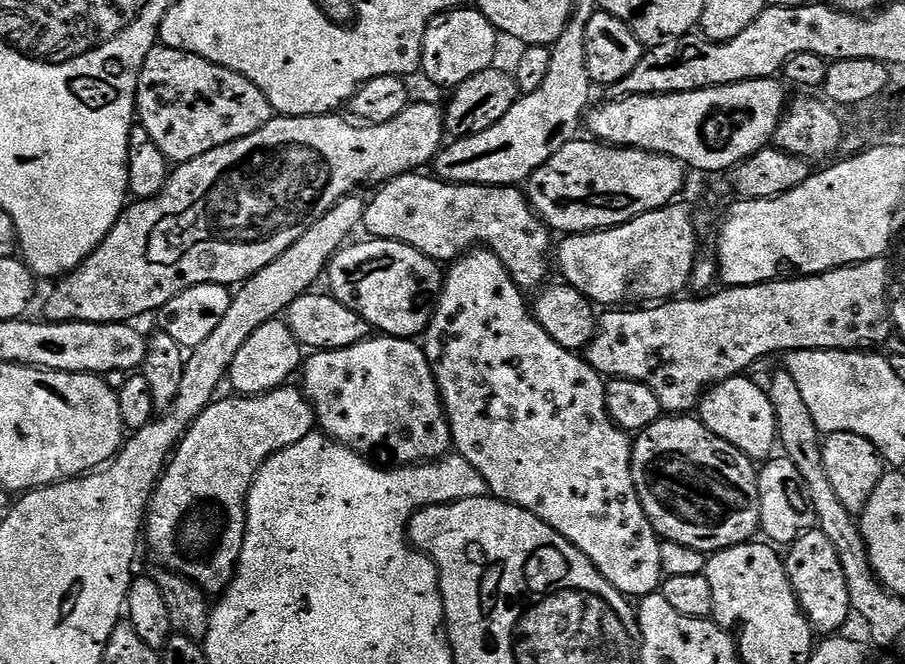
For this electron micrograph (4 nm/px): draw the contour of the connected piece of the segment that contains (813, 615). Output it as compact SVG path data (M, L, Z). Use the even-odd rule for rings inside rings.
M819 530L804 532L787 549L784 568L788 572L788 580L800 603L800 609L820 634L836 634L847 622L852 612L850 594L846 590L846 574L842 574L842 562L838 562L838 553L826 534Z

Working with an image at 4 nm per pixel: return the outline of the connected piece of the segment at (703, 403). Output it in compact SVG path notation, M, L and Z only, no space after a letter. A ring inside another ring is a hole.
M741 374L726 378L721 384L711 385L699 397L698 419L706 426L706 430L710 430L710 434L730 442L753 462L764 462L773 455L772 447L775 449L778 444L776 415L767 391L748 378Z

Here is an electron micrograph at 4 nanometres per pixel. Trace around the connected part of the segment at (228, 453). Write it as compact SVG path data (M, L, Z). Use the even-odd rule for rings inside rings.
M281 386L275 388L272 392L261 392L258 396L240 396L232 398L236 400L221 400L208 405L203 413L196 419L191 428L183 433L182 439L175 449L174 455L171 457L170 463L165 467L151 497L146 513L146 544L148 540L148 548L152 551L152 556L161 564L161 569L167 570L169 573L176 573L193 584L199 585L201 589L208 588L223 589L225 585L231 581L236 567L236 561L240 558L241 541L238 539L244 534L244 517L246 515L246 501L248 498L248 488L252 484L252 477L259 470L260 465L264 463L268 457L280 452L284 448L294 446L302 438L306 438L314 428L314 413L312 405L309 404L307 396L299 387Z

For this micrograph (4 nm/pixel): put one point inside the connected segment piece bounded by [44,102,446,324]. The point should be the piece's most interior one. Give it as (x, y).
(222, 217)

